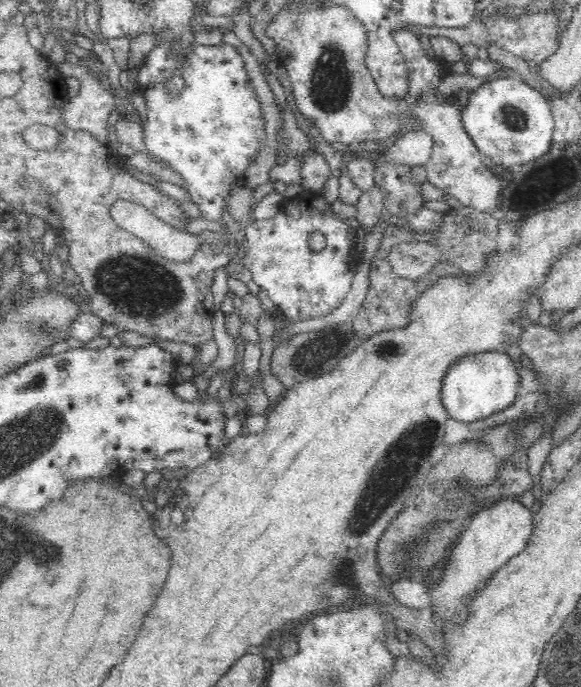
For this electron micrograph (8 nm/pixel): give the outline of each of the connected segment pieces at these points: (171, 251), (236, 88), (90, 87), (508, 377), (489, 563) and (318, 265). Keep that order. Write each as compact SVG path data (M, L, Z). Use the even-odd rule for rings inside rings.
M116 201L110 207L110 215L124 229L136 237L141 238L158 255L172 262L190 261L192 255L202 244L197 235L192 235L187 231L178 230L166 224L155 214L148 212L148 209L132 201Z
M223 42L219 46L203 46L202 44L195 43L195 46L187 51L184 61L180 61L178 54L180 54L180 49L178 49L178 47L170 47L170 45L158 46L158 44L156 44L145 59L144 65L136 68L139 82L137 90L141 92L144 95L144 98L148 101L146 103L146 120L144 120L144 123L141 123L140 121L143 129L143 140L152 158L160 159L160 161L165 163L164 167L170 168L177 174L182 175L182 179L184 179L184 186L182 187L188 191L193 203L197 204L201 211L202 218L222 222L222 208L226 206L226 198L228 198L228 194L232 192L235 186L242 184L246 170L250 168L251 164L254 164L257 154L264 146L266 135L264 130L265 122L261 111L262 103L258 101L256 93L253 92L253 87L249 83L250 79L248 75L246 75L244 60L242 60L240 54L236 52L234 46L228 46L228 44L224 44ZM176 73L184 77L185 88L182 90L182 94L175 98L172 94L167 94L167 88L165 85L166 80Z
M65 62L58 65L57 68L65 79L74 76L74 78L78 78L81 84L80 94L70 98L68 105L60 112L62 121L66 123L66 127L92 133L96 139L105 144L107 138L106 126L119 114L124 103L124 96L112 90L106 91L103 89L96 76L83 66L76 66Z
M490 351L466 355L458 359L445 374L441 399L449 417L468 424L502 412L514 403L520 377L512 357L506 352Z
M507 498L477 509L459 542L445 562L446 570L439 586L431 592L434 620L461 623L467 617L467 604L471 598L514 555L522 553L534 533L534 518L518 498Z
M303 190L295 198L284 198L274 218L255 220L245 228L245 240L240 253L240 262L252 273L252 280L266 290L279 314L294 321L305 321L334 312L350 290L356 268L353 245L351 244L352 221L340 218L334 213L331 204L320 192ZM312 232L322 232L326 247L314 252L308 247Z

